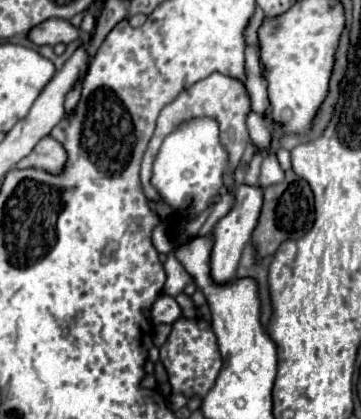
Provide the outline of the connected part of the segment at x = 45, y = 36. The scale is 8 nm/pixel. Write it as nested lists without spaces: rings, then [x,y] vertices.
[[[49,18],[49,20],[45,20],[43,24],[39,24],[37,28],[33,28],[31,34],[29,34],[29,38],[31,38],[37,46],[43,46],[43,44],[55,46],[55,44],[59,44],[59,42],[69,44],[69,42],[77,40],[79,36],[81,36],[79,28],[75,28],[71,22],[61,20],[61,18]]]

